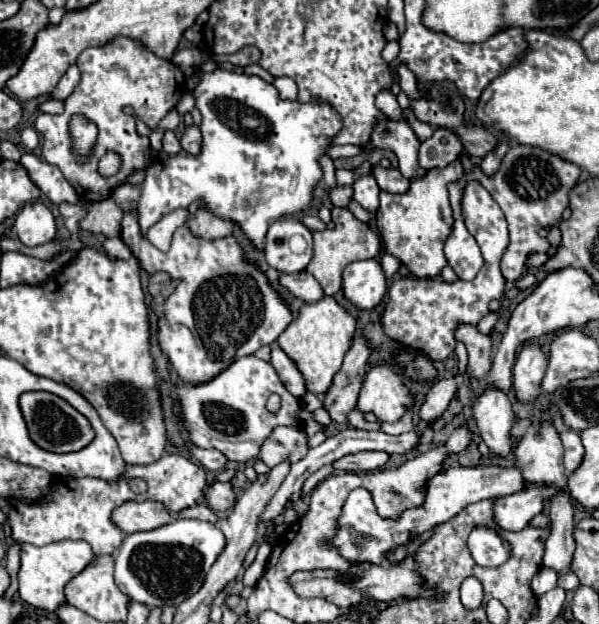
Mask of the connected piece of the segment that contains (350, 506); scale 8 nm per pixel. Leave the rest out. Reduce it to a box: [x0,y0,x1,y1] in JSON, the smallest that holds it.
[331,465,525,565]

